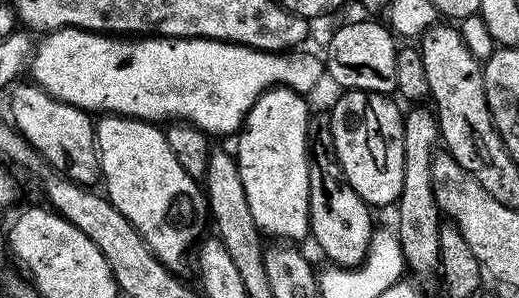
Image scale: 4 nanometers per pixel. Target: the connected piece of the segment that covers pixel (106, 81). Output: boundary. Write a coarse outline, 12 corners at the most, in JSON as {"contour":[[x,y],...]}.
{"contour":[[117,37],[35,44],[30,79],[85,113],[241,130],[263,91],[309,93],[304,49]]}

